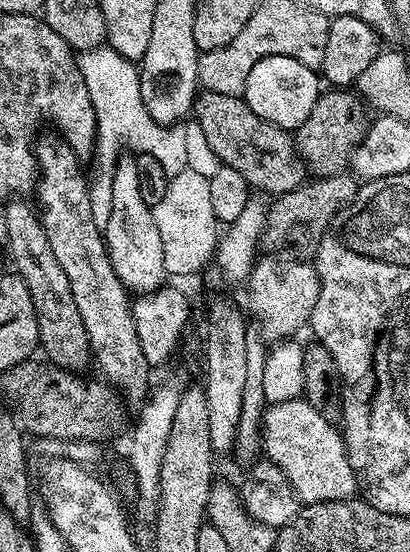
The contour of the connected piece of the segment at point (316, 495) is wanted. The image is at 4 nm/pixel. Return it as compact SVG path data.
M302 396L268 405L263 411L261 450L266 461L287 477L300 503L350 499L356 493L355 473L349 464L342 433L336 423L321 416Z

